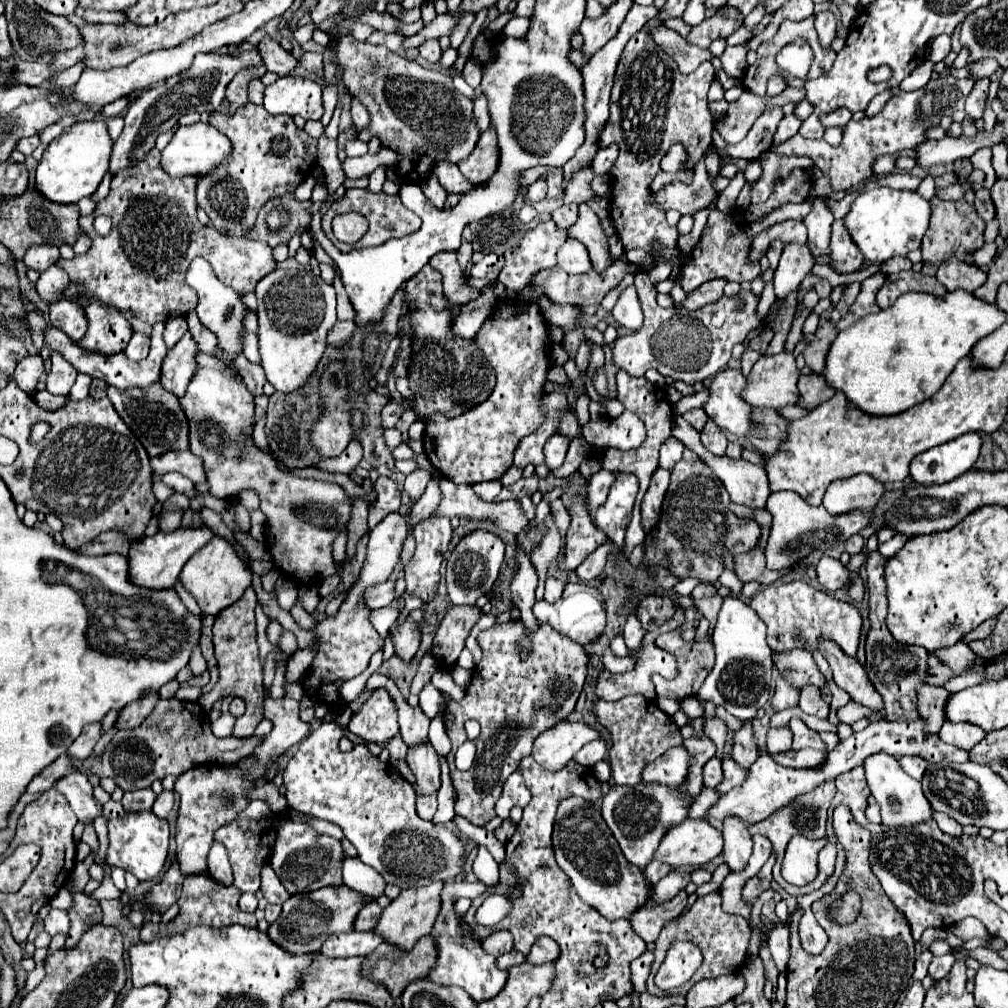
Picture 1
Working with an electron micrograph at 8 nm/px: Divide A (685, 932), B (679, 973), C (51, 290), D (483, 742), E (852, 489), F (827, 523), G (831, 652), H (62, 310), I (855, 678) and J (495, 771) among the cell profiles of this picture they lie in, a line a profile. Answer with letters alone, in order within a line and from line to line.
A
B
C
D J
E
F
G I
H

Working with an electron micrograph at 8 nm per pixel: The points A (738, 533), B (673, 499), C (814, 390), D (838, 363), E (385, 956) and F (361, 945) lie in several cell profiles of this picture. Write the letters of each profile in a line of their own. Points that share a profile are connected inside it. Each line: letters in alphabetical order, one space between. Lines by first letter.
A B
C
D
E
F

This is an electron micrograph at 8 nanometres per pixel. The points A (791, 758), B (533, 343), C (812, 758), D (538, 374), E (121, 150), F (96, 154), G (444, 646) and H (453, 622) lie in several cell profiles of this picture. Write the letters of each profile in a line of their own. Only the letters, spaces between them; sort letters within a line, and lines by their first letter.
A C
B D
E
F
G H

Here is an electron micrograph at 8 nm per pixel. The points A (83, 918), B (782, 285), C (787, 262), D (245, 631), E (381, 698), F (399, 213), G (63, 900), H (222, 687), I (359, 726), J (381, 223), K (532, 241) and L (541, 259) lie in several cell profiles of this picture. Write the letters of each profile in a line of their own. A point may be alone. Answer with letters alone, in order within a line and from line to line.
A
B C
D H
E I
F J
G
K L

